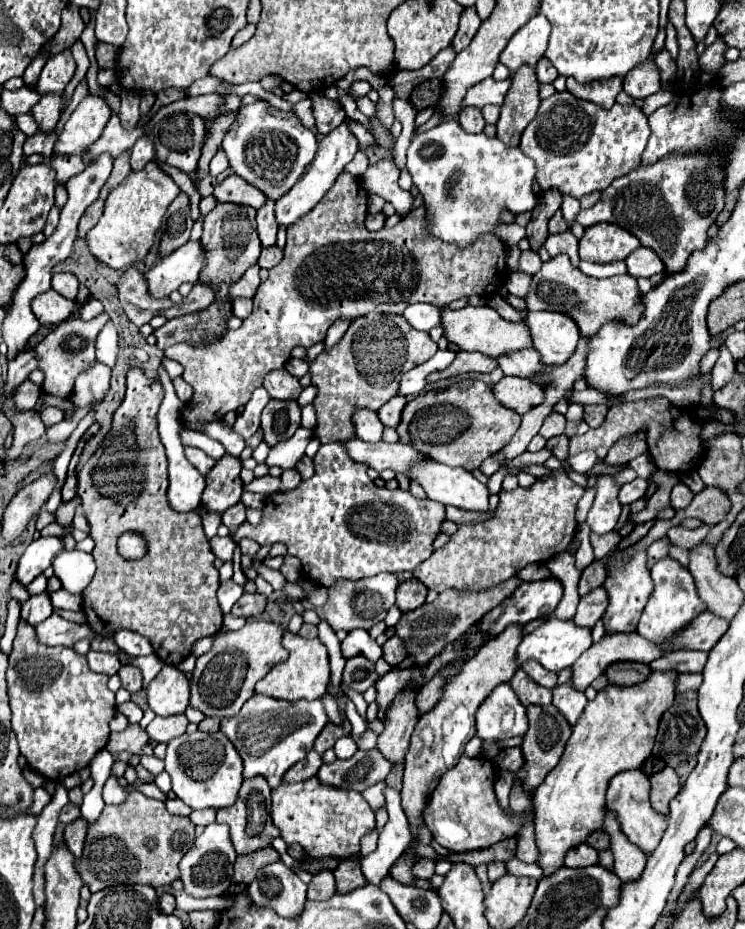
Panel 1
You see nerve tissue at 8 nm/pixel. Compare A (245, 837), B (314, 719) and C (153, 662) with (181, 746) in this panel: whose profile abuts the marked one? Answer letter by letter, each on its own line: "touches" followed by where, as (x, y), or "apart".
A: touches (236, 798)
B: touches (235, 750)
C: apart

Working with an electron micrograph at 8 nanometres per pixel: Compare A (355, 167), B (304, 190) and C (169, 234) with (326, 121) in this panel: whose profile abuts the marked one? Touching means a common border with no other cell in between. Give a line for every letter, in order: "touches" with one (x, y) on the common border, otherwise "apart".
A: apart
B: touches (335, 128)
C: apart

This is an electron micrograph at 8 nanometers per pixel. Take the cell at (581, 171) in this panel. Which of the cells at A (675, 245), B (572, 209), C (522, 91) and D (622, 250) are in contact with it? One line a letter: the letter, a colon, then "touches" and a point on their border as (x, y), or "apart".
A: touches (621, 176)
B: touches (571, 196)
C: touches (523, 133)
D: apart

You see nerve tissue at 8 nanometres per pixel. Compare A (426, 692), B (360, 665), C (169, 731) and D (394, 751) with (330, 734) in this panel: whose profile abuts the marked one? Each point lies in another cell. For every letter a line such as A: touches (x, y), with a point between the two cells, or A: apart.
A: apart
B: apart
C: apart
D: apart

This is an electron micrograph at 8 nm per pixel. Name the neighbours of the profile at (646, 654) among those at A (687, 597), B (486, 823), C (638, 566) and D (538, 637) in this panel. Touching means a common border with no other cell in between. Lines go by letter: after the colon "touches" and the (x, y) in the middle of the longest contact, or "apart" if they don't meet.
A: touches (650, 641)
B: apart
C: touches (620, 632)
D: touches (580, 654)

